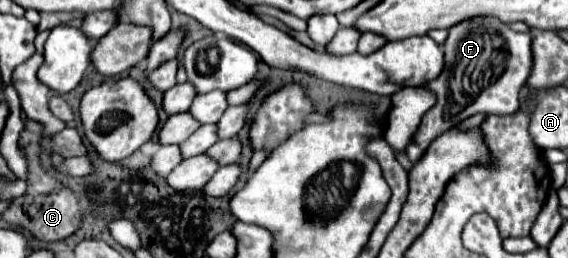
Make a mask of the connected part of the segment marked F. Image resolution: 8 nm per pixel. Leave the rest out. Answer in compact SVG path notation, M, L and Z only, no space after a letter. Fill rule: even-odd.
M472 18L452 26L448 32L448 40L444 42L446 66L442 74L428 86L436 90L438 102L434 110L422 118L418 138L414 138L410 148L406 148L412 164L422 158L434 138L478 112L496 116L516 114L518 90L526 84L532 72L532 36L512 32L508 24L500 22L498 18Z

